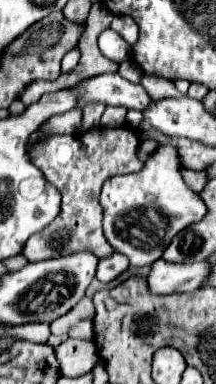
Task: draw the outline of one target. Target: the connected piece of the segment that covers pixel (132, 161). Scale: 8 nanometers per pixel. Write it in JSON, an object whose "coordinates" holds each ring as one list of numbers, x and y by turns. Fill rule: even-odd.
{"coordinates":[[101,126,87,130,83,134,51,136,33,148,31,162,43,172,47,182,59,188,63,200,61,200,59,216,39,234,27,240,23,254,27,256,29,262,69,256,81,250,91,250,97,258,105,258,113,254,113,248,107,244,101,230,103,208,99,204,99,194,107,178,139,172,143,168,143,162,137,158,137,148,139,148,137,134,125,126,123,128]]}

